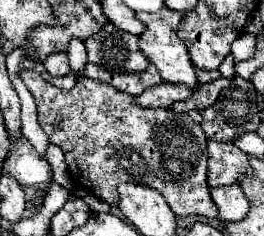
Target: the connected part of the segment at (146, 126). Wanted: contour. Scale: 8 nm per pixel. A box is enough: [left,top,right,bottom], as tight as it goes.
[19,69,217,217]

